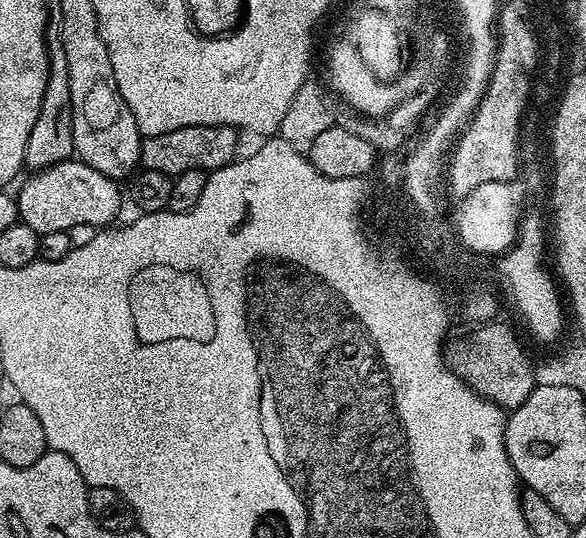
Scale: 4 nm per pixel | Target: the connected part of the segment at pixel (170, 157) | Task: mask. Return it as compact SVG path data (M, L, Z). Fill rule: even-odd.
M188 123L177 131L165 131L156 137L143 137L141 141L141 165L149 171L168 173L171 178L190 169L222 169L236 160L240 130L231 123Z

